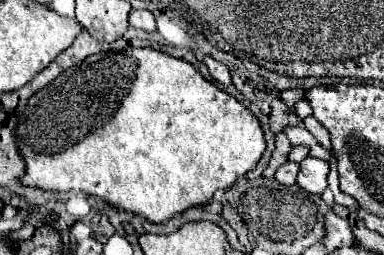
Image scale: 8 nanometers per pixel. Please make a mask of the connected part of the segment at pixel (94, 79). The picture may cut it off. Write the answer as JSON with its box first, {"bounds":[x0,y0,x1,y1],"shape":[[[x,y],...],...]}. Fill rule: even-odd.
{"bounds":[17,47,265,223],"shape":[[[151,47],[143,49],[125,49],[125,51],[115,51],[115,53],[97,53],[89,55],[81,65],[67,69],[61,73],[55,81],[51,81],[47,87],[39,89],[27,103],[23,117],[17,125],[17,141],[19,141],[19,151],[27,163],[25,177],[21,179],[23,185],[31,187],[41,187],[47,191],[83,191],[95,197],[107,199],[107,203],[141,215],[149,219],[151,223],[165,223],[173,219],[175,215],[187,211],[189,207],[195,205],[207,205],[217,191],[227,191],[239,177],[245,177],[249,171],[257,167],[265,153],[265,133],[259,123],[259,119],[233,95],[227,91],[219,89],[215,83],[207,81],[191,63],[183,59],[175,59],[167,53],[155,51]]]}

